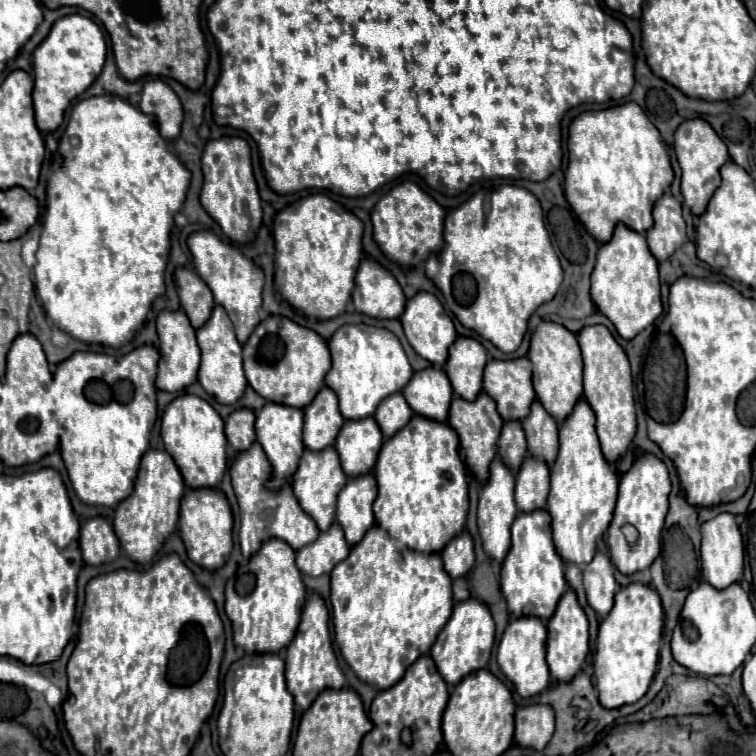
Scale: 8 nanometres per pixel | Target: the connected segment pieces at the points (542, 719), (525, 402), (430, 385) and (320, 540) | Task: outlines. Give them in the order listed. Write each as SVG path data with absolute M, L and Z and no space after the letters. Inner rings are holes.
M527 705L515 713L515 743L541 751L555 731L553 709L549 705Z
M527 357L489 361L483 373L483 391L497 403L503 421L523 421L535 401L531 383L533 365Z
M435 367L417 371L401 393L405 395L405 401L417 415L437 419L439 423L447 421L453 389L445 371Z
M337 523L325 533L317 537L317 541L305 545L297 551L297 567L301 573L319 577L331 573L331 569L349 555L349 543L345 543L345 535Z

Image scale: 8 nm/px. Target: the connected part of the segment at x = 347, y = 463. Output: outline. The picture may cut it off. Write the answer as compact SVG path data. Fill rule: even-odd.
M373 417L345 421L345 427L341 427L335 441L335 449L339 453L345 475L357 477L373 471L381 443L383 435Z

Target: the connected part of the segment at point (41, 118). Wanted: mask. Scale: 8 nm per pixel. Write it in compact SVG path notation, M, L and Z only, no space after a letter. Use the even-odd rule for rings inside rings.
M67 15L51 27L47 39L33 53L33 107L41 133L51 133L63 123L69 103L87 91L87 87L99 77L105 63L105 53L107 43L99 25L85 15Z

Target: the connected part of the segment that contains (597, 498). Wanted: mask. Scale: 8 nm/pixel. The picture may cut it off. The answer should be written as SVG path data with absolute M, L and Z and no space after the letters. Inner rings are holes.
M581 399L559 429L559 455L551 467L551 491L547 497L555 549L565 563L583 565L595 557L597 539L607 531L613 519L617 487L619 479L599 447L593 409Z

